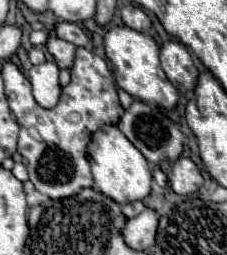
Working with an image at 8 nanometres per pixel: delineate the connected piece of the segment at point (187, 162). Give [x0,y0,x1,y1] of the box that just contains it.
[170,157,204,195]

